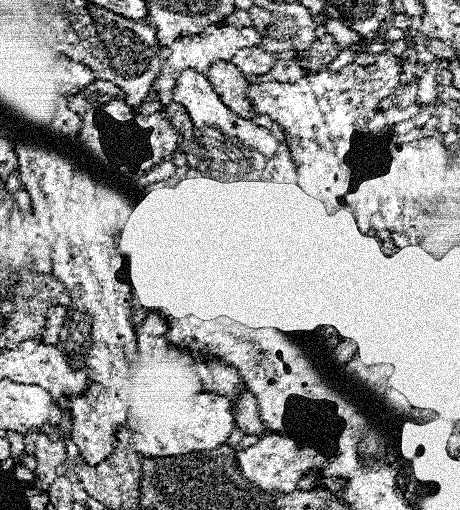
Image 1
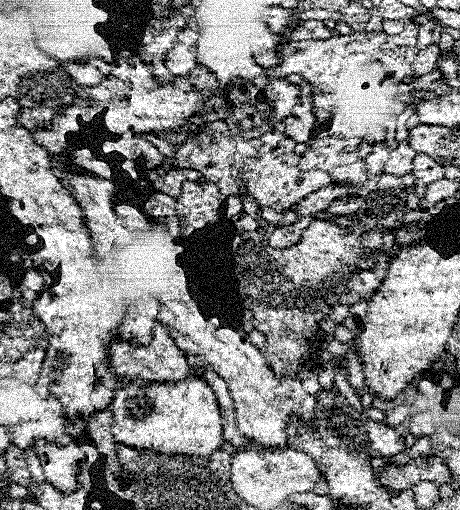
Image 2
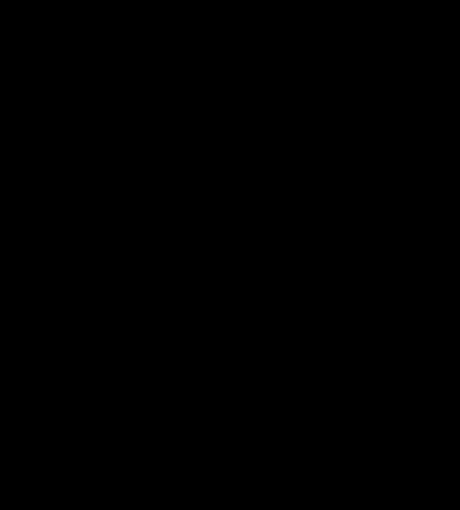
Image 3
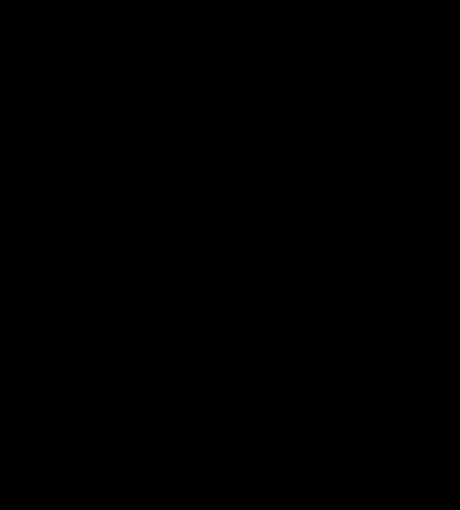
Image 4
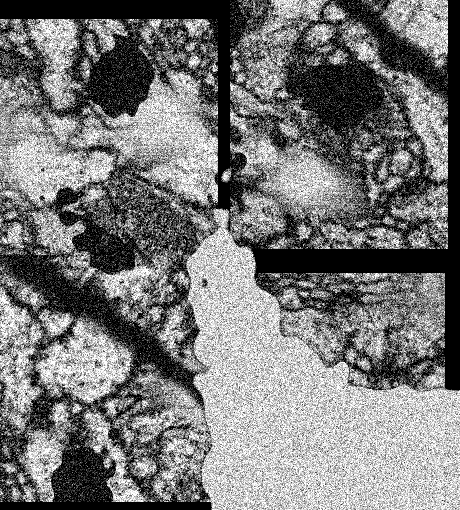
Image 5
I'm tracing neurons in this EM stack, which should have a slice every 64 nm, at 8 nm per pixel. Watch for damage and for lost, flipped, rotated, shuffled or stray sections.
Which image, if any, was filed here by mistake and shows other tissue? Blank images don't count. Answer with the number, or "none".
none

